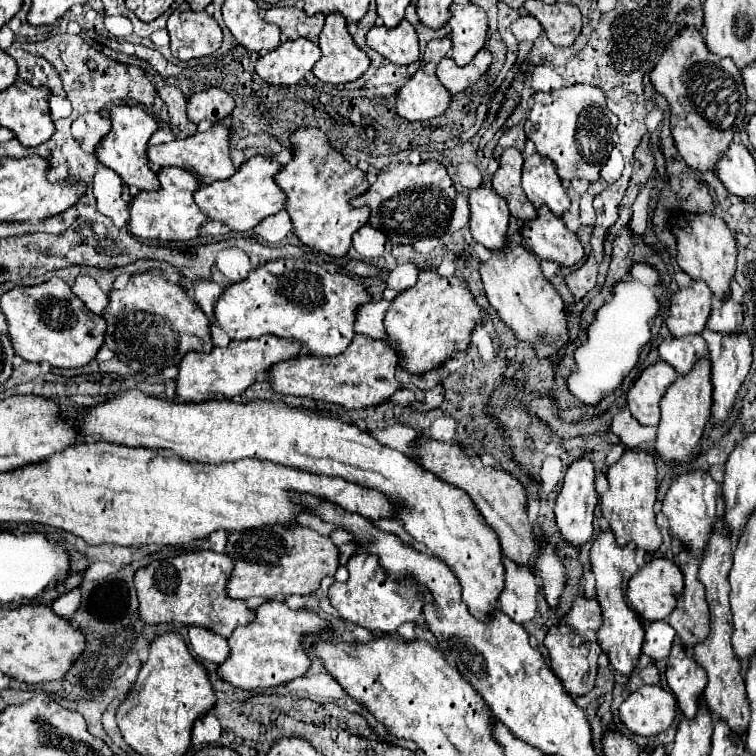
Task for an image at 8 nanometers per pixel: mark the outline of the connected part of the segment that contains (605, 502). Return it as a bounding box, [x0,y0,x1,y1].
[601,451,661,555]

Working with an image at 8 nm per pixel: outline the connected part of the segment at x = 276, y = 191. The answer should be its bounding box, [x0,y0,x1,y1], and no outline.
[195,155,285,233]

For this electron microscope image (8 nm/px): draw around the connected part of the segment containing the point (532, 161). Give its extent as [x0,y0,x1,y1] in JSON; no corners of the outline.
[523,153,571,217]

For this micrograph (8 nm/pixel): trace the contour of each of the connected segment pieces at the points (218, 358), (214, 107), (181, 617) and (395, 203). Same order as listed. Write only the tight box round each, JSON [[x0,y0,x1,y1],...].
[[175,337,301,401],[187,87,235,123],[135,551,255,637],[351,161,455,243]]

